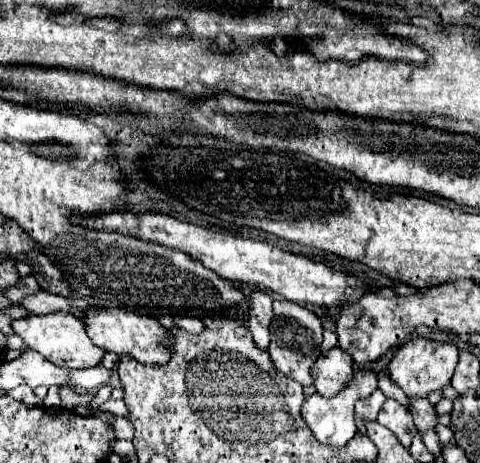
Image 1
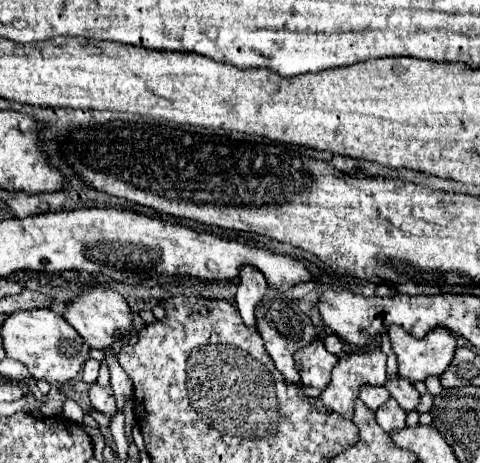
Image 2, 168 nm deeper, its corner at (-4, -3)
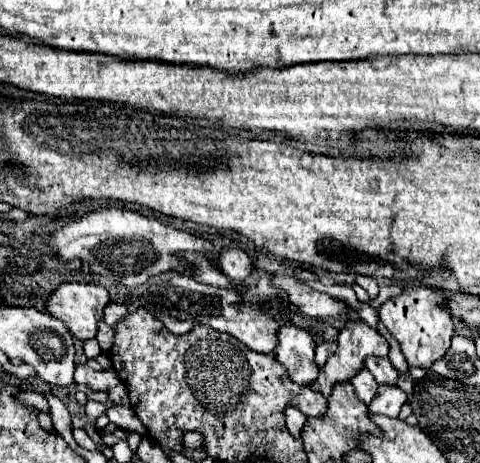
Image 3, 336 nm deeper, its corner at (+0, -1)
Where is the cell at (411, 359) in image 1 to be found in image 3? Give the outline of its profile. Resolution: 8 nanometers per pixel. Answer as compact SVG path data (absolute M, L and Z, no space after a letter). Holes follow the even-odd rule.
M410 288L400 292L394 298L388 298L378 314L382 324L388 328L388 332L400 342L402 354L406 356L406 362L410 366L420 366L420 368L430 368L436 360L440 360L448 346L450 346L450 338L454 336L454 322L452 322L452 314L448 312L448 308L444 308L444 296L434 290L434 288Z

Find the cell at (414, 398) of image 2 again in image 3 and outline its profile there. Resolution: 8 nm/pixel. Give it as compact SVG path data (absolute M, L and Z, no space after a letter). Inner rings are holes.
M368 356L364 360L364 366L370 368L370 372L378 384L396 384L396 380L398 380L398 370L392 366L390 358Z

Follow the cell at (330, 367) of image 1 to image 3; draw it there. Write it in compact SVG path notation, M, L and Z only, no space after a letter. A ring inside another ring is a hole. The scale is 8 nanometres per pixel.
M284 324L276 330L278 346L274 348L272 356L286 366L290 372L290 378L296 384L312 384L318 374L318 366L314 362L314 340L308 332L302 328L296 328L292 324Z

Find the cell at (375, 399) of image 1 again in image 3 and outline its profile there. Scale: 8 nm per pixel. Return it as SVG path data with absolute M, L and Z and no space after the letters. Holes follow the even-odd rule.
M362 368L350 382L352 382L354 388L356 388L356 396L368 406L368 404L372 402L374 394L376 394L376 388L378 388L376 380L372 378L372 374L370 374L366 368Z

